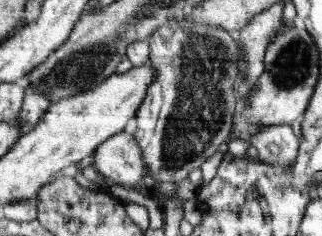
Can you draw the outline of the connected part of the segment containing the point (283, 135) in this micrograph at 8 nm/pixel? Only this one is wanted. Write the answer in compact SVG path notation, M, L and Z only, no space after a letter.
M291 125L261 127L250 142L258 150L259 161L282 169L292 167L299 152L299 139Z

